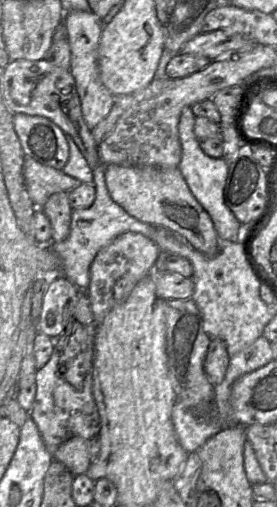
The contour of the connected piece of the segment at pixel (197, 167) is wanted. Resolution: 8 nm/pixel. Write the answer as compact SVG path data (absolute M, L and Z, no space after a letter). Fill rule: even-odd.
M191 107L183 109L178 124L178 134L181 143L181 160L178 168L196 200L210 215L218 237L237 242L241 224L224 201L224 188L229 165L223 158L211 158L202 151L200 142L194 134L195 118Z

